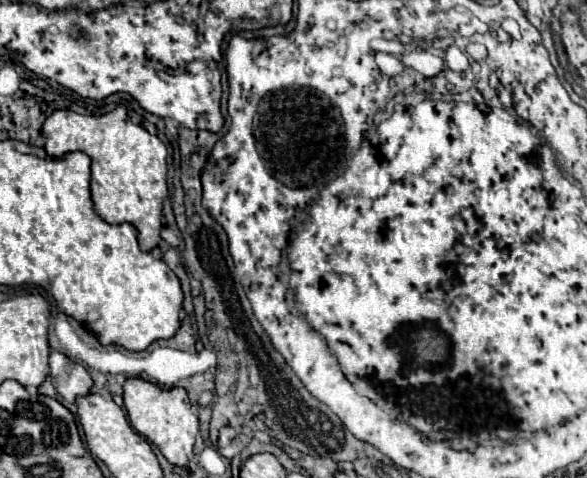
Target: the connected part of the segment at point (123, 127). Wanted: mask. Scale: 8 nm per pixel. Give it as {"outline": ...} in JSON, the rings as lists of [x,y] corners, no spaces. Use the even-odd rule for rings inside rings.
{"outline":[[[117,106],[113,112],[103,116],[81,116],[71,110],[55,110],[43,124],[43,136],[45,136],[45,152],[53,158],[59,158],[67,152],[85,152],[93,164],[91,164],[91,196],[95,204],[95,212],[109,224],[133,224],[139,232],[138,240],[141,250],[149,252],[157,246],[161,240],[161,208],[163,200],[167,198],[167,148],[157,138],[151,136],[143,126],[133,124],[127,118],[125,106]]]}

